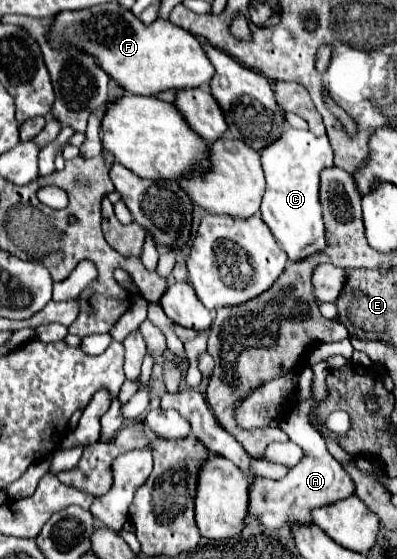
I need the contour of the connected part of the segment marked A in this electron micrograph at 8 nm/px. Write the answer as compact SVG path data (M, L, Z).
M317 362L311 366L313 370L313 382L311 382L311 398L299 402L297 410L289 414L279 426L289 434L292 442L301 446L303 458L301 462L283 478L283 480L267 480L267 478L255 478L249 486L249 518L259 520L269 530L279 530L281 526L291 526L293 522L299 522L299 526L311 526L311 510L329 506L333 502L339 502L347 496L355 494L355 482L345 472L345 468L327 452L325 440L321 434L309 424L307 412L321 404L329 392L325 378L327 378L327 362Z

